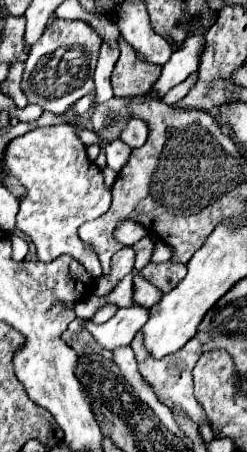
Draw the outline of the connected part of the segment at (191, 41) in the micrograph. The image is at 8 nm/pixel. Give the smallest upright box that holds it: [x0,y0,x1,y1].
[146,36,204,100]

